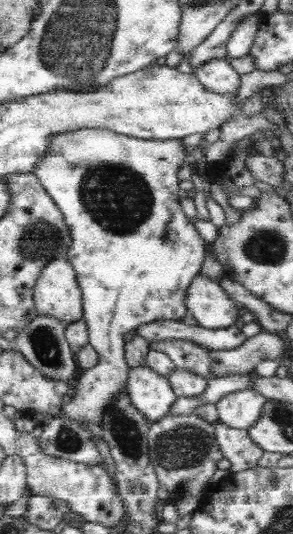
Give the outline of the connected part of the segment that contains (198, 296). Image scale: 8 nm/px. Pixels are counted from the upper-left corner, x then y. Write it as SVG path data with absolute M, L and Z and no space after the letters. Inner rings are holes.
M197 276L187 292L186 305L200 327L206 329L226 329L240 326L247 318L244 310L220 284L220 280L212 280Z

